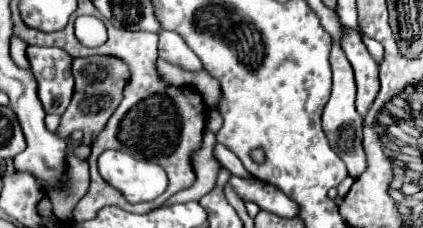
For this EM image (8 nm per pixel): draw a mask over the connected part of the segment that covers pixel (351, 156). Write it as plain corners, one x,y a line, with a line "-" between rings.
333,45
331,57
329,57
331,69
333,69
333,91
331,99
325,105
323,111
323,131
329,139
331,149
345,161
347,169
355,171
355,175
365,169
365,153
361,147
361,129
363,129
363,117
355,109
355,79
353,79
353,69
341,49
341,45

